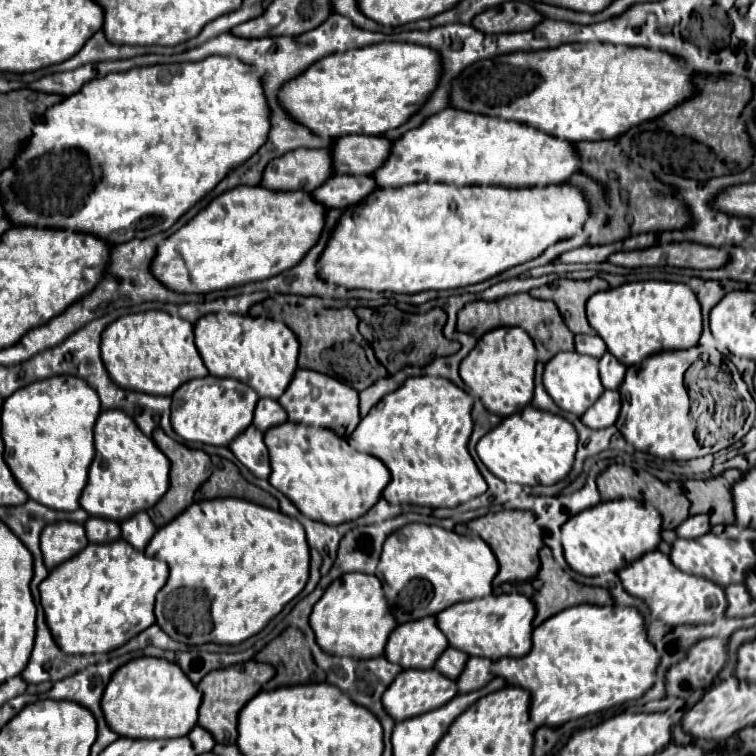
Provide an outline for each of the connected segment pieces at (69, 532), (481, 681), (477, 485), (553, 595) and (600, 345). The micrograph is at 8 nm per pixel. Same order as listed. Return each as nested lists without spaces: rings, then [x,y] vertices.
[[[58,521],[44,527],[40,535],[40,549],[44,565],[54,569],[56,565],[68,561],[72,555],[80,553],[88,545],[84,527],[72,521]]]
[[[470,657],[462,675],[456,679],[456,683],[460,687],[460,693],[470,693],[470,691],[484,687],[492,677],[494,677],[494,673],[492,673],[492,661],[490,659]]]
[[[410,377],[404,385],[388,393],[376,407],[370,409],[370,413],[360,421],[348,441],[354,449],[378,457],[390,469],[392,481],[382,493],[388,503],[458,507],[488,489],[472,455],[468,453],[468,439],[472,435],[470,411],[472,397],[452,381],[442,377]]]
[[[540,551],[540,561],[542,561],[542,567],[540,567],[540,573],[536,575],[536,583],[530,583],[532,587],[532,593],[530,593],[530,599],[536,607],[536,617],[534,617],[534,627],[538,627],[540,623],[544,623],[548,617],[560,613],[562,609],[566,607],[572,607],[572,605],[578,605],[578,603],[602,603],[602,605],[612,605],[612,597],[606,589],[598,589],[598,587],[586,587],[586,585],[578,585],[574,583],[562,569],[558,569],[556,561],[546,553],[546,551]]]
[[[576,335],[576,351],[600,359],[606,353],[606,343],[598,335]]]

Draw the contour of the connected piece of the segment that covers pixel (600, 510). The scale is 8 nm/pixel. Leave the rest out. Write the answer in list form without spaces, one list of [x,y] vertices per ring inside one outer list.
[[[618,499],[608,503],[598,503],[586,509],[562,527],[562,547],[564,557],[572,569],[584,577],[596,577],[610,571],[620,571],[628,563],[640,559],[648,551],[656,551],[662,533],[662,517],[658,509],[650,503],[640,503],[634,499]]]

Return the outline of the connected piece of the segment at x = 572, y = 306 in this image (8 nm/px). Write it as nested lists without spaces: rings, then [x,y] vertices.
[[[592,277],[586,281],[560,279],[552,285],[558,285],[558,287],[550,287],[550,285],[538,287],[538,289],[532,289],[530,295],[538,297],[538,299],[552,299],[558,305],[566,327],[574,335],[576,333],[594,333],[594,329],[586,321],[584,305],[586,305],[590,295],[594,295],[598,291],[606,291],[610,285],[600,277]]]

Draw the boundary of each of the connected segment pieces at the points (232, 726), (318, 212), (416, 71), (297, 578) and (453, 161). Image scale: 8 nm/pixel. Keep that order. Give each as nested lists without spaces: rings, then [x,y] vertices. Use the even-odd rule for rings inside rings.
[[[246,661],[240,665],[232,665],[226,669],[216,669],[210,671],[200,683],[198,689],[202,691],[202,705],[198,709],[198,725],[202,725],[216,743],[222,745],[234,745],[236,743],[236,721],[238,721],[238,711],[262,689],[264,683],[268,683],[274,677],[274,667],[256,663],[256,661]]]
[[[234,187],[208,203],[194,219],[190,219],[182,229],[174,235],[166,237],[150,263],[150,273],[164,287],[176,293],[210,293],[218,289],[228,289],[236,285],[244,285],[250,281],[270,279],[290,267],[294,267],[306,251],[318,241],[324,225],[324,207],[314,203],[308,193],[276,193],[264,187]]]
[[[376,43],[372,47],[360,47],[356,51],[344,51],[344,55],[328,55],[320,59],[320,63],[312,63],[312,67],[304,71],[304,75],[288,79],[288,83],[278,89],[276,97],[286,115],[294,123],[308,127],[308,131],[312,131],[314,135],[382,135],[384,131],[396,129],[406,123],[408,117],[420,109],[420,105],[436,87],[438,77],[440,57],[436,55],[436,51],[412,43]]]
[[[232,497],[190,505],[156,531],[144,553],[168,563],[170,577],[158,593],[160,601],[176,589],[206,589],[214,623],[210,641],[220,645],[238,645],[260,633],[304,589],[310,565],[306,535],[296,519]]]
[[[442,109],[424,119],[420,127],[394,139],[388,159],[372,173],[372,177],[380,189],[422,181],[450,183],[458,187],[496,185],[518,189],[562,183],[576,171],[578,157],[570,141],[550,137],[514,121],[492,119],[458,109]]]

